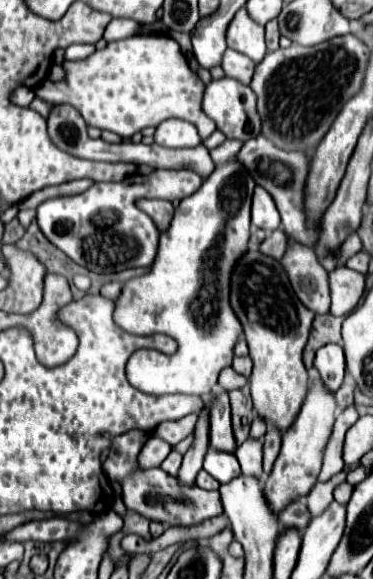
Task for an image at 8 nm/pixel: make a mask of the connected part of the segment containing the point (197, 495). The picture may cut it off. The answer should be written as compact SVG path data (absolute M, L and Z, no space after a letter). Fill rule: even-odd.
M130 430L130 432L120 434L120 436L110 436L110 442L112 442L110 454L108 454L108 460L102 464L102 468L110 480L120 482L122 500L124 500L126 508L142 514L144 518L168 522L170 526L176 526L176 524L190 526L190 524L202 522L206 518L220 516L222 514L222 502L220 502L218 492L208 492L208 490L202 490L198 486L184 490L178 486L178 480L174 476L166 474L162 468L142 470L138 466L138 452L144 446L146 438L148 438L148 434L142 430Z

